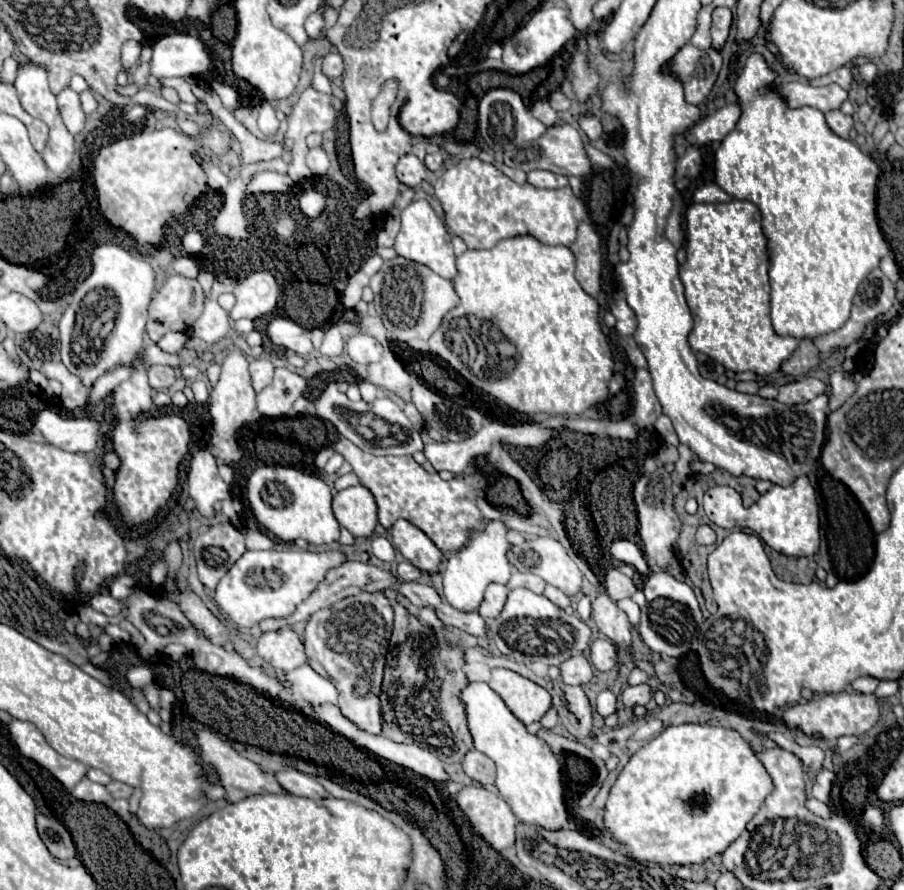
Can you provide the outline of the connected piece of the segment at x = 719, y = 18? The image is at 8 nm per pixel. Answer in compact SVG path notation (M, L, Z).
M716 8L712 12L712 48L720 50L728 38L732 24L732 12L728 8Z

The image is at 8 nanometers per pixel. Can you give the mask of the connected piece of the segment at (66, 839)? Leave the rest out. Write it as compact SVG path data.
M44 814L36 816L36 826L42 842L50 850L50 854L58 860L68 860L76 856L76 846L72 842L70 832L54 818L48 818Z

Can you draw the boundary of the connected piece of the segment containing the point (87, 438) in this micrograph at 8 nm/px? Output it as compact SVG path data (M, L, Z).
M46 408L36 414L34 428L56 448L66 452L92 452L96 448L100 424L92 418L62 418Z

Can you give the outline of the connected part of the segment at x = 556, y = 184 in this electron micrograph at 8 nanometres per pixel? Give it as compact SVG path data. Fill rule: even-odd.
M546 170L528 172L528 182L536 188L564 188L564 186L568 186L566 176L558 176L554 172L546 172Z

